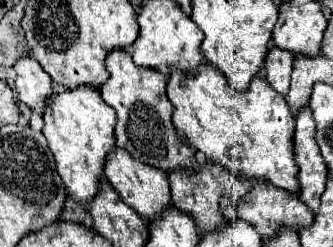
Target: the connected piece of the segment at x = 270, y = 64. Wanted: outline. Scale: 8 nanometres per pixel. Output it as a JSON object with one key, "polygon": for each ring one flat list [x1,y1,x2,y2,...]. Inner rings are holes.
{"polygon":[[271,46,265,58,265,78,269,82,269,86,273,90,277,90,279,94,287,94,289,90,289,76,291,76,291,66,293,66,293,58,291,54,287,54,287,50,279,50,277,46]]}

